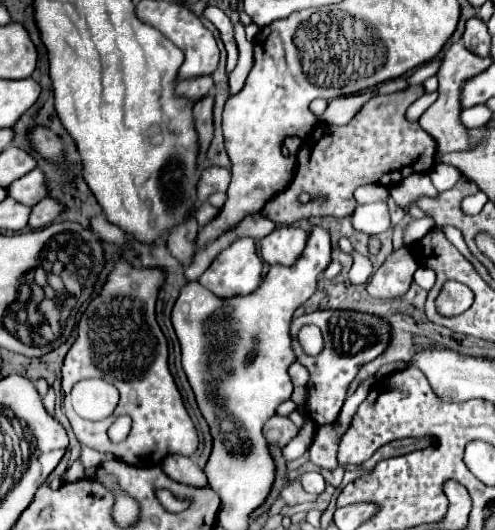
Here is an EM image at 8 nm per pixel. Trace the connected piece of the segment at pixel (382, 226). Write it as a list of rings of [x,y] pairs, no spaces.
[[[377,201],[369,205],[359,205],[353,213],[353,227],[367,233],[379,235],[391,229],[391,215],[387,201]]]

